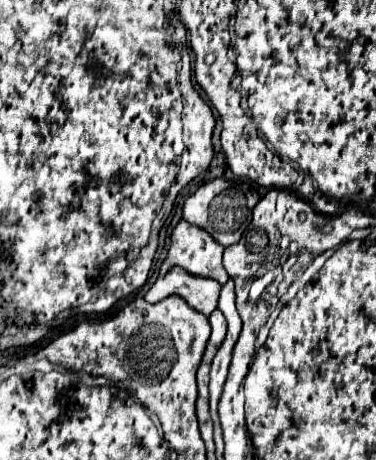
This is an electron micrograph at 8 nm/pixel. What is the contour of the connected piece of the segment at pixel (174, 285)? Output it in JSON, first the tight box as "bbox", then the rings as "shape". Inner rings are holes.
{"bbox":[146,268,220,316],"shape":[[[172,268],[164,278],[158,278],[154,286],[146,292],[146,300],[150,304],[156,304],[168,296],[180,296],[194,308],[196,312],[210,316],[216,310],[218,296],[220,296],[218,282],[210,278],[198,278],[198,276],[188,276],[186,270],[182,268]]]}

